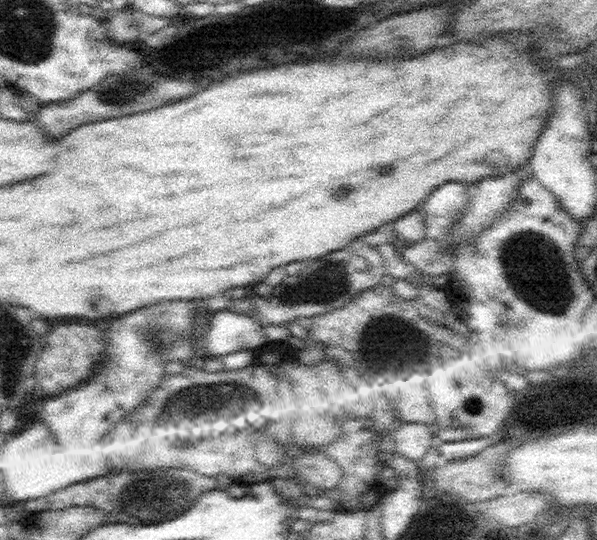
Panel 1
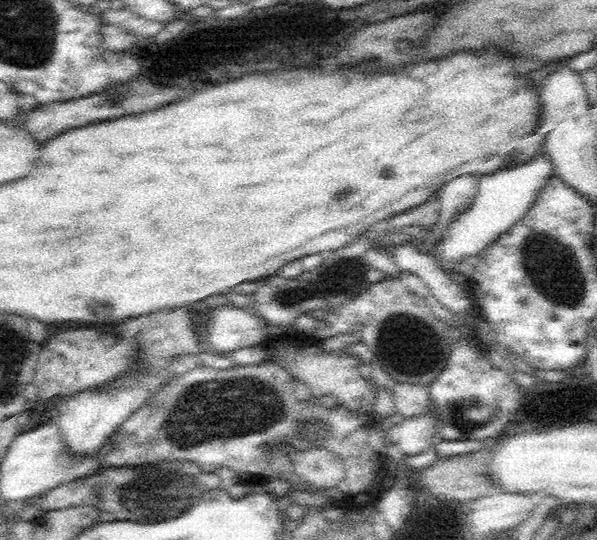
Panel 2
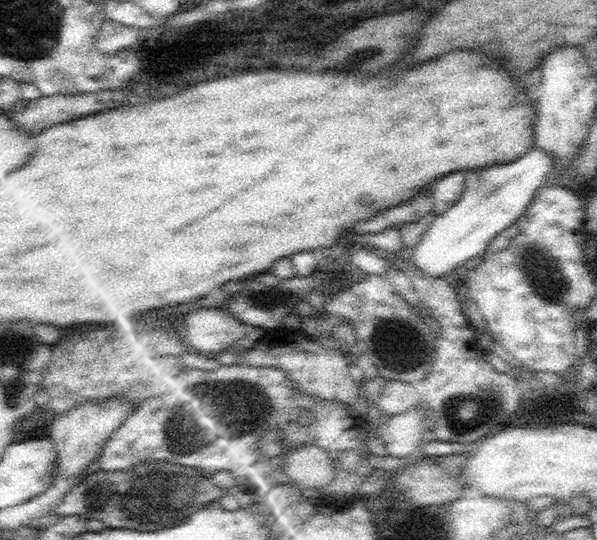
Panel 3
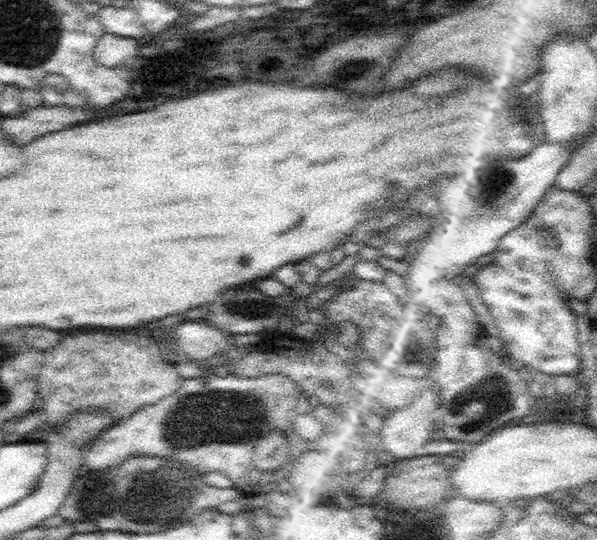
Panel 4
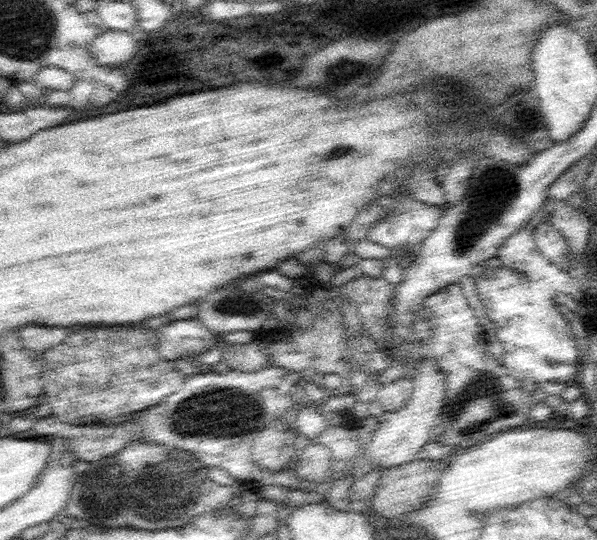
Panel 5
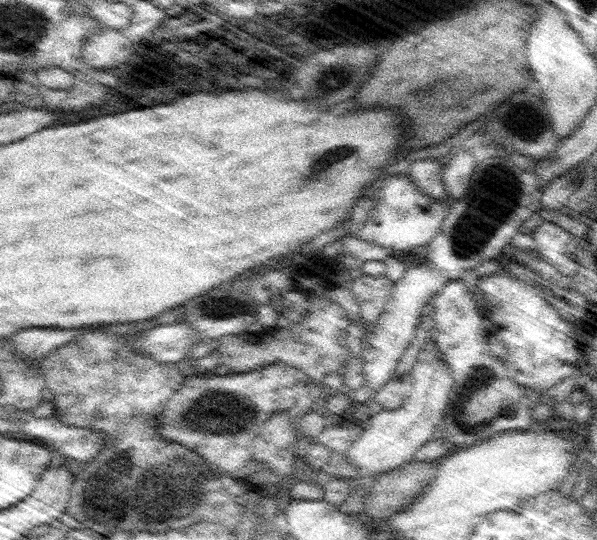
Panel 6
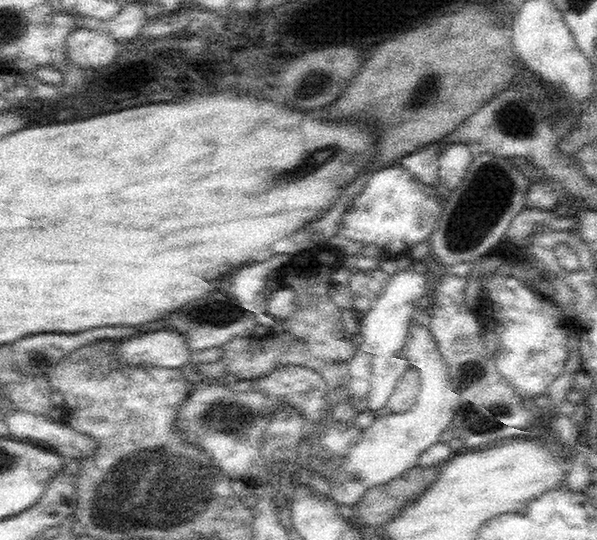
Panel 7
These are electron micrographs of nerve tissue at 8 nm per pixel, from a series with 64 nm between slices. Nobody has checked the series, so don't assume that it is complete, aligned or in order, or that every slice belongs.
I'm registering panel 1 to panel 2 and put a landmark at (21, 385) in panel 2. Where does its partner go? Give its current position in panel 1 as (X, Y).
(21, 382)

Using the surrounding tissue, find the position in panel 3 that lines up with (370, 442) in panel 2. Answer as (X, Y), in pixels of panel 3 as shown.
(360, 442)

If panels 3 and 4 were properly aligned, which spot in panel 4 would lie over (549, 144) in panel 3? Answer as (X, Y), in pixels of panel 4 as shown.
(554, 143)

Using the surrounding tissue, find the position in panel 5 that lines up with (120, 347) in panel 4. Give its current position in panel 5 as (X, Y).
(122, 342)

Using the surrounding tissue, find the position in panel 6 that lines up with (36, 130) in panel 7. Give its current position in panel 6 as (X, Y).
(43, 133)

